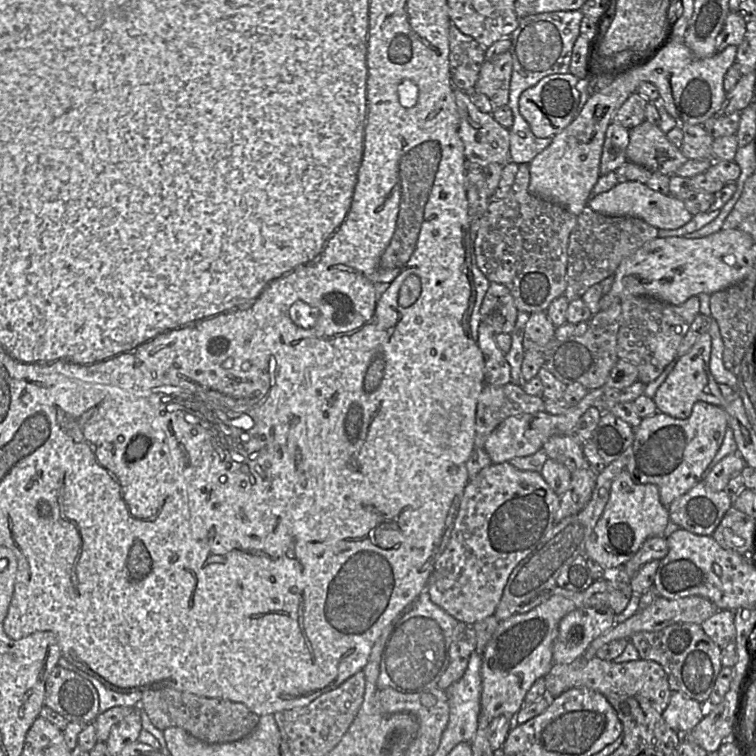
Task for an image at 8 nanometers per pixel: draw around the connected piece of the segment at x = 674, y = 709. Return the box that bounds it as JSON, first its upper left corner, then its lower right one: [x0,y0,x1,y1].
[662,691,704,734]

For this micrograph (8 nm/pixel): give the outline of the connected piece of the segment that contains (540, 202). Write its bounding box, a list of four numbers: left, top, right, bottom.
[473,163,577,313]

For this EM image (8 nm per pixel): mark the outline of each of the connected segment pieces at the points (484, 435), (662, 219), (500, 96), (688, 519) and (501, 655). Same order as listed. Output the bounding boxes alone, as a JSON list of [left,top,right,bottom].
[[474,384,544,448],[587,181,693,229],[474,51,512,109],[667,481,732,536],[480,595,575,719]]

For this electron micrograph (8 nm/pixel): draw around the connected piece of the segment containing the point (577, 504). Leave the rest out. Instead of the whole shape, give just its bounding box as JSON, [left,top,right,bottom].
[555,465,597,523]

